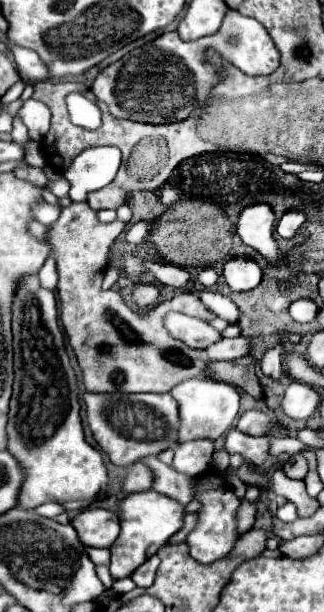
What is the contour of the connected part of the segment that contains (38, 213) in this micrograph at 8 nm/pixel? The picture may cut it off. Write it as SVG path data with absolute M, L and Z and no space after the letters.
M41 201L41 203L37 203L35 207L31 207L31 213L33 213L33 217L35 217L39 223L43 223L45 227L49 227L51 223L57 221L59 209L57 209L55 205L47 203L47 201Z

